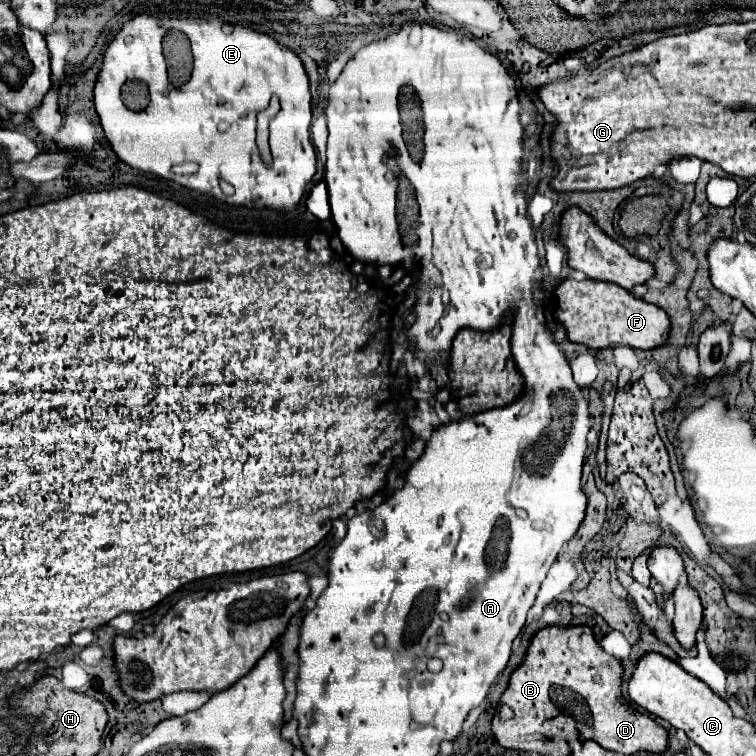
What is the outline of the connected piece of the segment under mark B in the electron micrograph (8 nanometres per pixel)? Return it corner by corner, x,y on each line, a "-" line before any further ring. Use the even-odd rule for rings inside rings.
546,626
532,636
522,664
512,672
508,688
500,698
500,704
508,706
514,716
502,722
496,714
492,720
492,734
504,748
542,754
542,724
558,716
558,704
552,698
560,696
560,688
568,688
582,696
582,690
590,690
586,686
598,686
598,682
620,682
620,678
620,660
606,654
596,644
588,626

